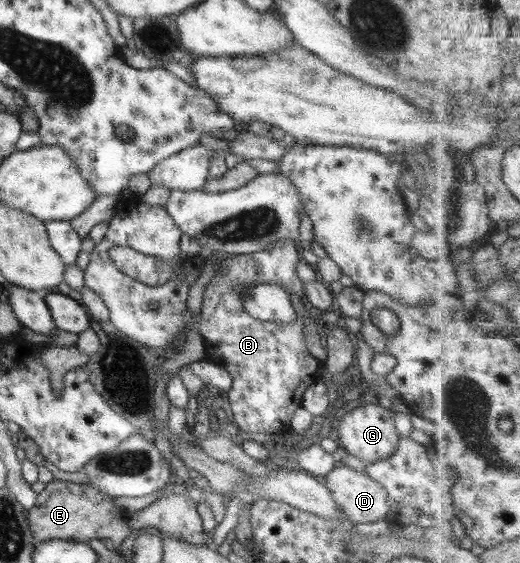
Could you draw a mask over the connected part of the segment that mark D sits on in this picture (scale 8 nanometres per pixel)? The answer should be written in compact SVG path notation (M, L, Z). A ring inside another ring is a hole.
M334 466L324 476L324 487L331 493L340 513L355 526L359 523L372 523L385 518L388 513L386 492L364 472L355 472L347 466Z

